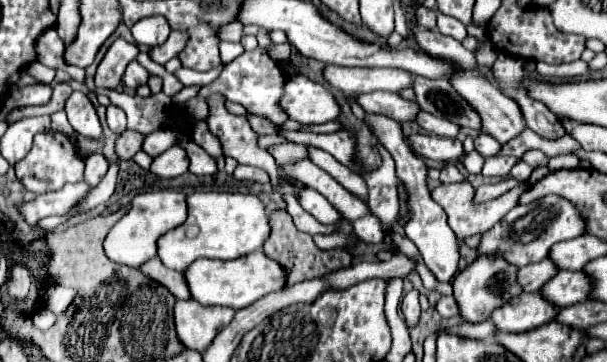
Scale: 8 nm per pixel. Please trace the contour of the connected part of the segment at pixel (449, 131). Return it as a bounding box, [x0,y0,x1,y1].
[417,111,459,137]

